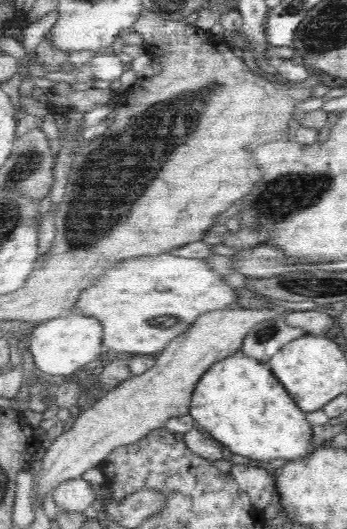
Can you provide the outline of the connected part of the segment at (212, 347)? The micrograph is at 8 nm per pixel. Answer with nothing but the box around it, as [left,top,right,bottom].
[33,305,286,501]

